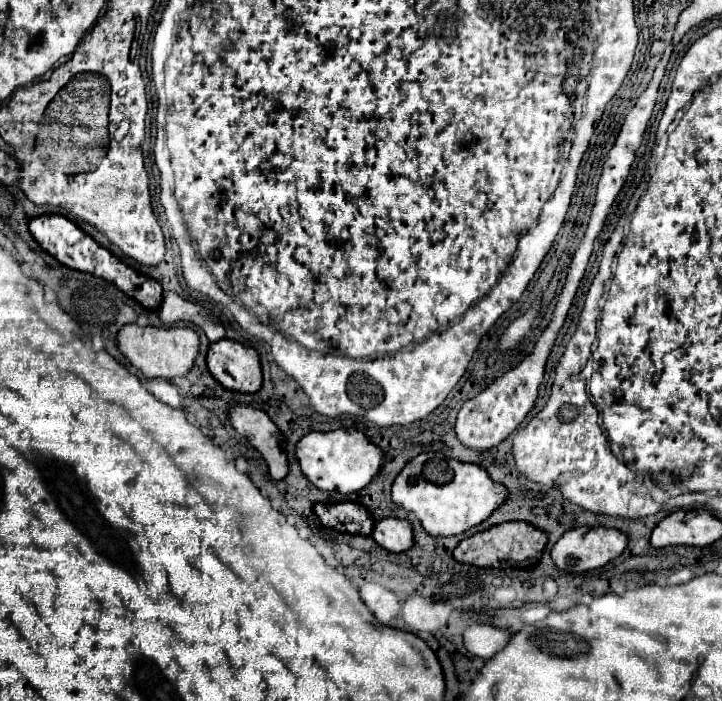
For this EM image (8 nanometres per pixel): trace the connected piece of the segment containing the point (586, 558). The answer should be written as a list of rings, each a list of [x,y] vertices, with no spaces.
[[[578,527],[578,529],[570,529],[566,531],[556,545],[552,547],[550,555],[552,561],[558,569],[568,571],[568,573],[582,573],[582,571],[590,571],[590,569],[598,569],[604,567],[608,561],[612,561],[614,557],[618,557],[624,547],[626,547],[628,539],[624,537],[624,533],[620,533],[618,529],[606,529],[606,527]]]

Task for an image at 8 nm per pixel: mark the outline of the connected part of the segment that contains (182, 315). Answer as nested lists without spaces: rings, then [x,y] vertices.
[[[164,291],[160,309],[156,313],[162,319],[162,323],[166,323],[166,325],[174,323],[174,321],[190,321],[190,323],[198,325],[210,341],[220,341],[224,337],[224,327],[214,313],[210,313],[208,309],[204,309],[188,299],[182,299],[174,291]]]

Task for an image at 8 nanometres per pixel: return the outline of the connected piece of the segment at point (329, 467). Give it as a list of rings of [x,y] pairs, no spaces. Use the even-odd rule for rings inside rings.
[[[348,427],[336,431],[310,431],[296,443],[296,457],[300,461],[302,473],[324,491],[338,491],[338,493],[356,493],[364,489],[370,479],[382,467],[382,451],[372,445],[364,433]]]

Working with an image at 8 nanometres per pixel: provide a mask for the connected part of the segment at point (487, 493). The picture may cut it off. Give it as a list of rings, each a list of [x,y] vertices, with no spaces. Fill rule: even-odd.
[[[420,453],[406,463],[392,483],[392,501],[412,511],[434,537],[448,537],[482,523],[506,499],[506,489],[494,483],[484,469],[454,461],[442,453]]]

